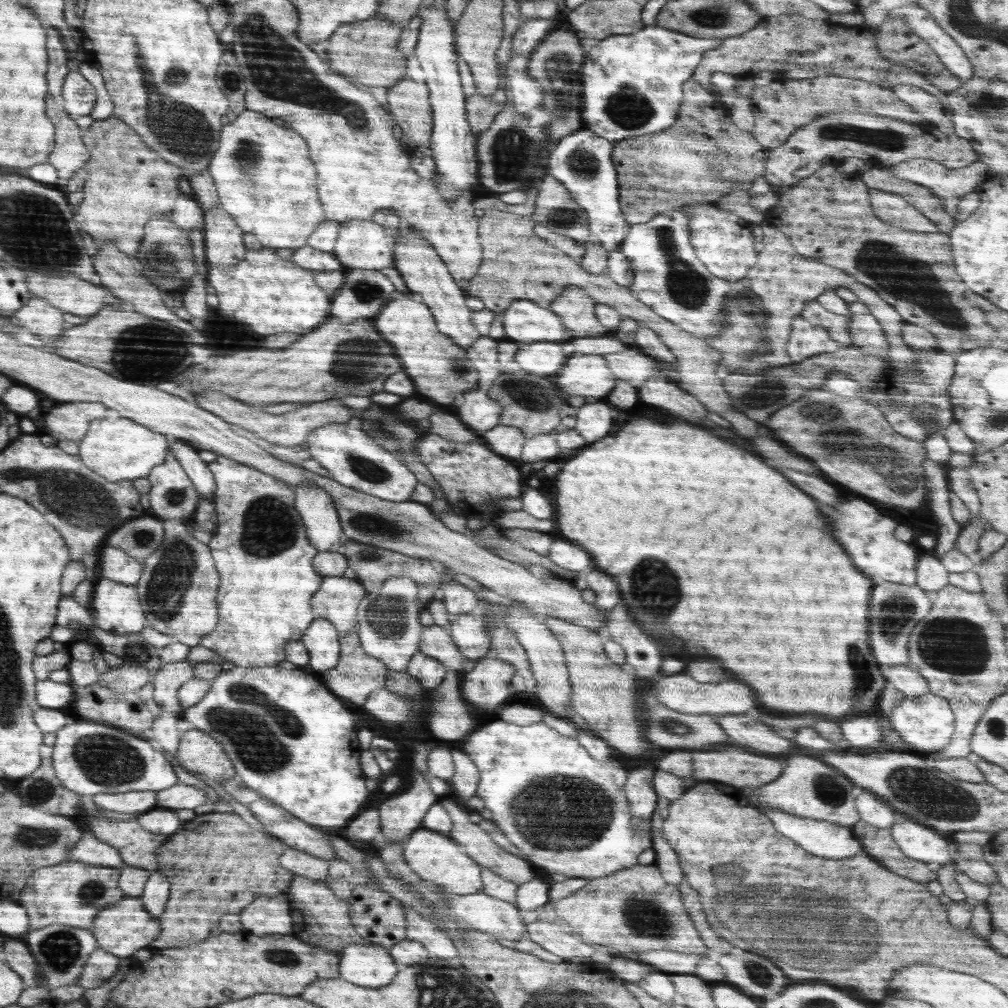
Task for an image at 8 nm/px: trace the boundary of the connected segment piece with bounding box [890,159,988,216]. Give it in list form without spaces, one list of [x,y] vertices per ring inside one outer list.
[[[932,159],[910,160],[900,166],[892,166],[890,172],[902,180],[930,188],[940,198],[942,208],[950,216],[958,214],[958,200],[964,194],[970,194],[980,184],[980,180],[988,178],[988,170],[982,162],[974,162],[962,170],[950,170],[947,166],[932,162]]]

